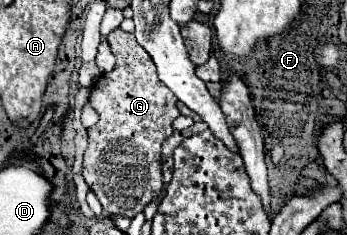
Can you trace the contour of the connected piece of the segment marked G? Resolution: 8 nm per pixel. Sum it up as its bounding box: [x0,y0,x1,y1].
[83,29,179,219]

